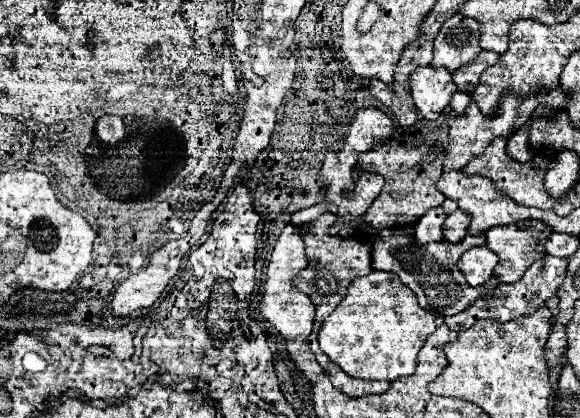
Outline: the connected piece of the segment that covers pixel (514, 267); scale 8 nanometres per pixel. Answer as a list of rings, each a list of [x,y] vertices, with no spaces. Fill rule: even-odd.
[[[532,222],[530,228],[518,230],[517,225],[496,226],[486,234],[486,246],[498,254],[494,276],[512,284],[524,276],[532,262],[544,256],[544,236],[552,230],[542,222]]]

